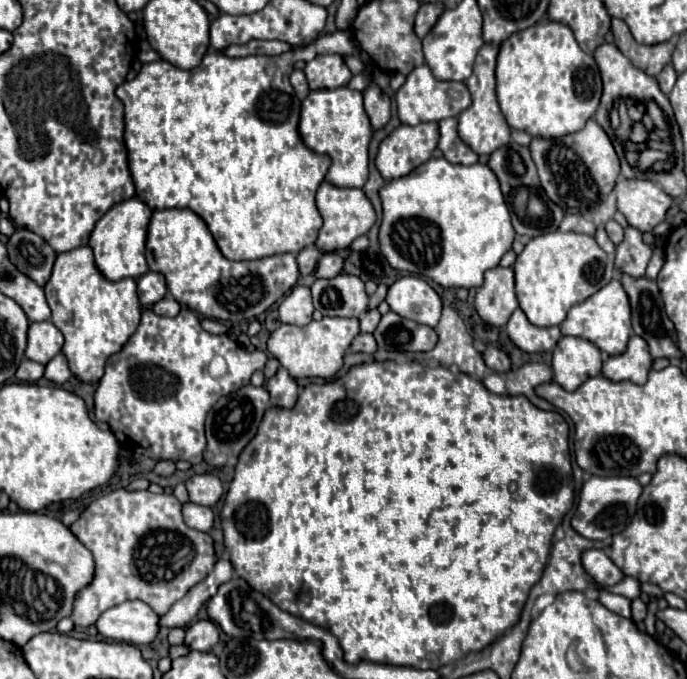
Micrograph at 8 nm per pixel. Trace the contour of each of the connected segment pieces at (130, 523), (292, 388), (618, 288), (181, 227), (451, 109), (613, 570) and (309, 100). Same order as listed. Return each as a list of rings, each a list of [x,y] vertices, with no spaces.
[[[116,489],[112,493],[106,493],[90,503],[86,511],[70,525],[72,535],[90,549],[94,555],[94,577],[92,581],[76,593],[74,609],[70,619],[78,627],[90,627],[98,621],[98,617],[114,607],[120,605],[126,599],[140,599],[148,603],[158,615],[166,615],[168,609],[182,599],[194,583],[202,581],[210,567],[216,563],[214,555],[214,541],[208,533],[190,529],[182,519],[182,505],[174,495],[162,493],[156,495],[152,491],[128,491],[128,489]]]
[[[280,367],[278,373],[266,381],[266,391],[270,393],[270,403],[276,407],[292,409],[296,405],[298,385],[284,367]]]
[[[614,277],[608,285],[604,285],[600,291],[596,291],[592,297],[574,305],[568,311],[566,321],[560,325],[560,331],[562,331],[562,335],[576,335],[576,337],[592,341],[606,355],[624,353],[626,343],[632,335],[632,313],[630,313],[630,301],[622,287],[622,281],[618,277]]]
[[[162,209],[154,211],[146,243],[148,267],[166,277],[168,291],[180,305],[220,321],[242,321],[264,313],[272,303],[290,291],[298,275],[296,257],[292,253],[272,255],[256,261],[226,259],[208,225],[190,209]]]
[[[422,65],[416,67],[406,83],[398,89],[396,93],[396,103],[398,103],[398,117],[406,125],[418,125],[418,123],[428,123],[428,121],[442,121],[448,117],[458,117],[460,111],[470,107],[470,93],[466,83],[442,83],[436,81],[432,71]]]
[[[590,549],[590,551],[584,551],[582,553],[582,565],[586,567],[586,571],[590,573],[590,577],[604,585],[604,587],[610,587],[610,585],[616,585],[624,573],[610,561],[610,557],[602,551],[602,549]]]
[[[348,87],[310,91],[310,95],[302,101],[300,135],[312,151],[332,157],[332,167],[326,175],[328,183],[334,183],[336,187],[362,187],[366,183],[372,125],[364,111],[360,91],[352,91]]]

